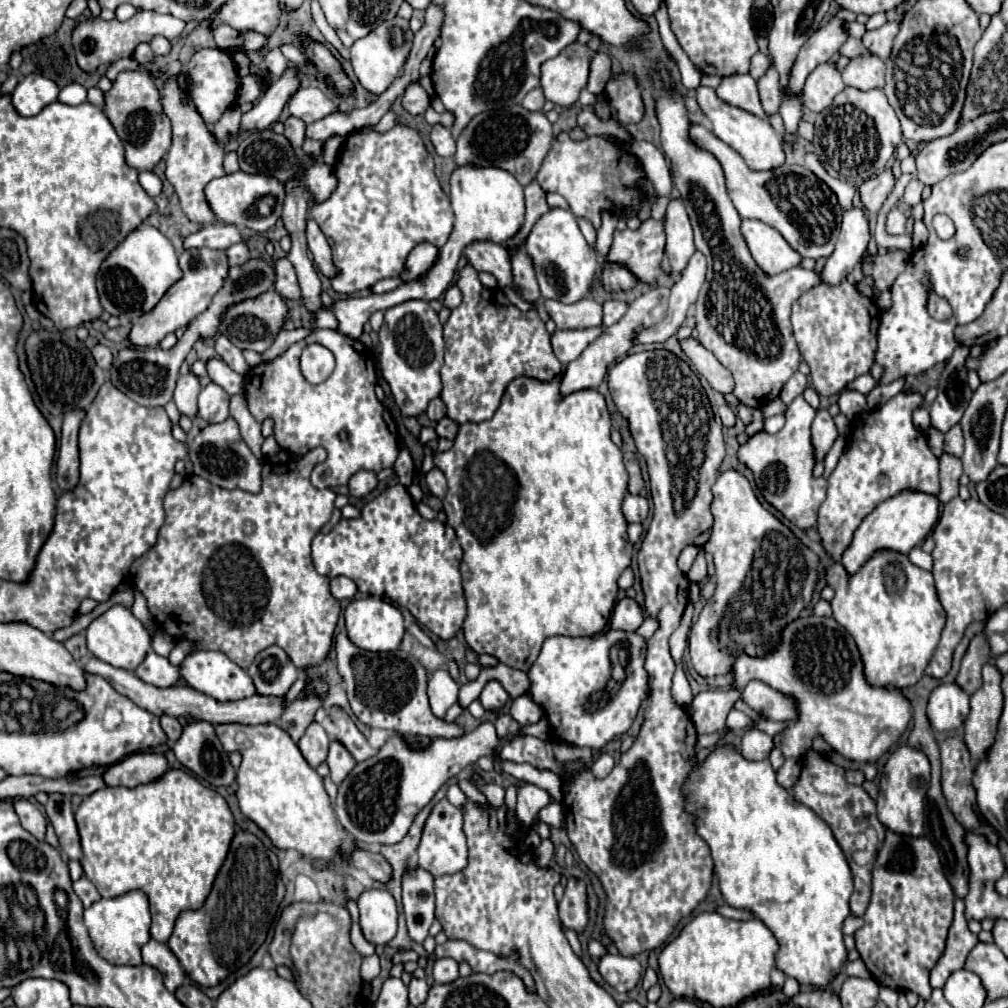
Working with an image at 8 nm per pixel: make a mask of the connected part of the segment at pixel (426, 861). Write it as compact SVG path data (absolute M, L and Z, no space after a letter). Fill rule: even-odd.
M442 799L438 801L428 819L426 819L426 825L422 829L422 839L420 839L420 845L416 849L416 863L418 867L430 871L434 877L440 877L440 875L446 875L446 873L458 873L462 871L466 865L468 865L468 845L466 845L466 835L462 831L462 811L458 807L454 807L448 799Z

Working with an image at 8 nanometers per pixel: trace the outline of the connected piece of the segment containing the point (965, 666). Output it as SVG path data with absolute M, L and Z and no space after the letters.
M978 633L972 637L968 651L962 657L962 665L956 677L956 683L968 693L972 695L976 689L980 689L982 685L982 667L986 665L986 661L990 661L990 645L984 637L984 633Z

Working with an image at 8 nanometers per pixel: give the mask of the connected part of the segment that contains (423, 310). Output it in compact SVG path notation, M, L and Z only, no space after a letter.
M406 301L386 311L380 337L380 373L388 381L402 415L418 417L442 391L440 367L444 355L442 323L426 301Z

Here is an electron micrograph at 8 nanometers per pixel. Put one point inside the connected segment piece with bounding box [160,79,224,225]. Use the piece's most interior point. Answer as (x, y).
(194, 158)

